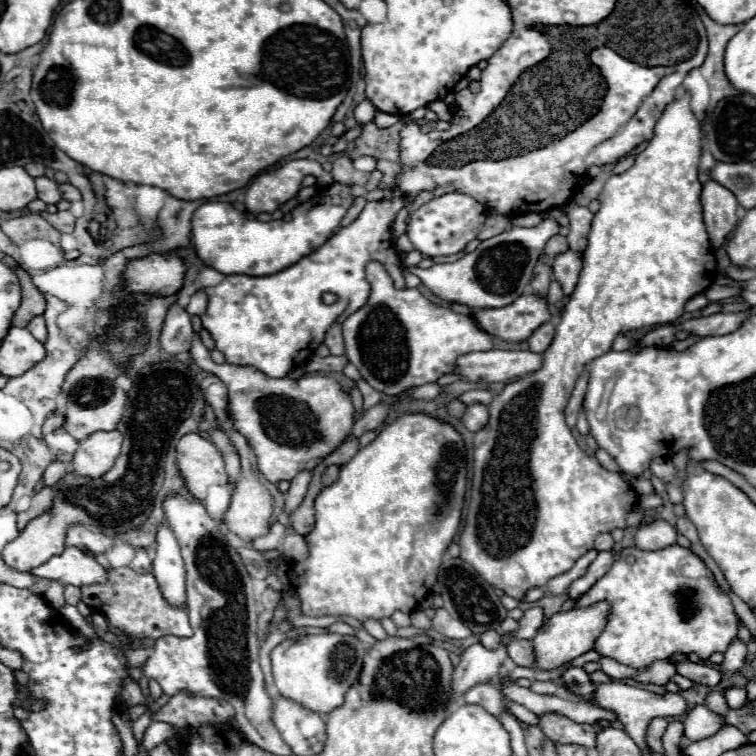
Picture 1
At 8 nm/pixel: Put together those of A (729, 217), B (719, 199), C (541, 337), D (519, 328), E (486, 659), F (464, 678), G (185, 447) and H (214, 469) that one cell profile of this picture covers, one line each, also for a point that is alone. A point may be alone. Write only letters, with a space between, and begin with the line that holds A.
A B
C
D
E F
G H

